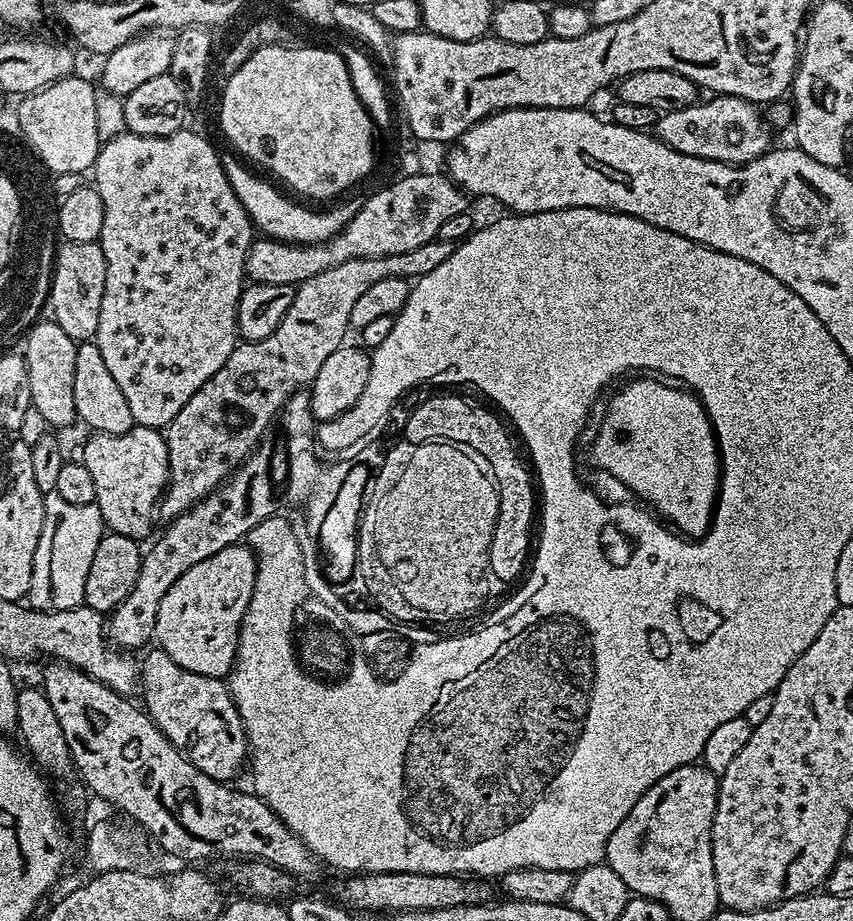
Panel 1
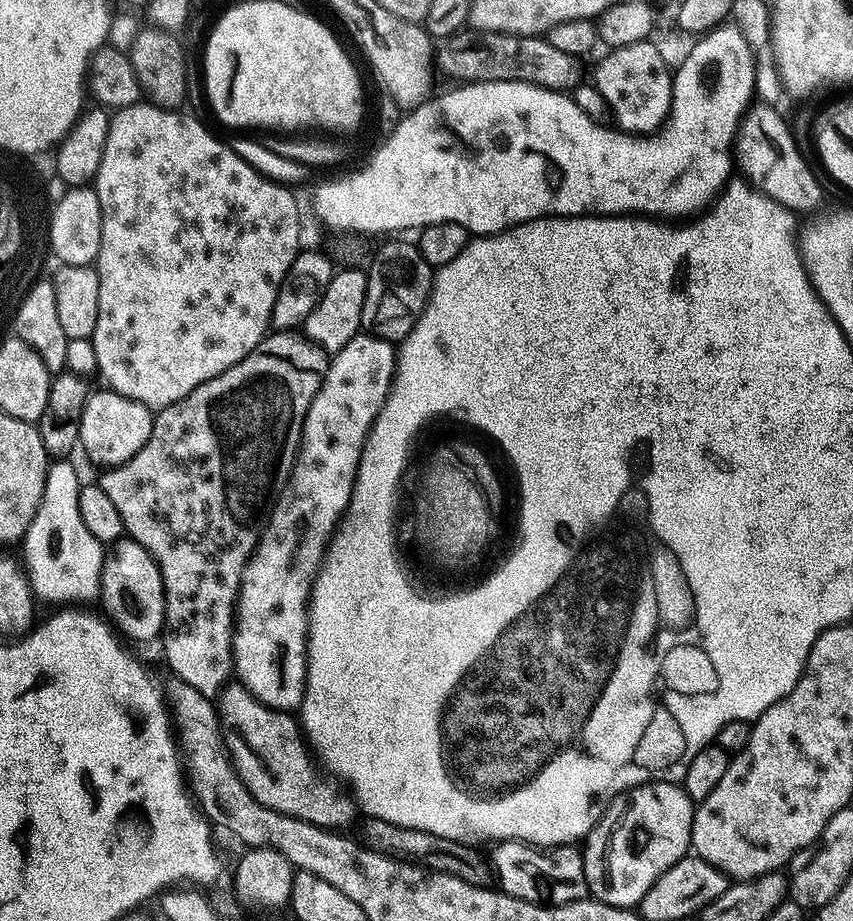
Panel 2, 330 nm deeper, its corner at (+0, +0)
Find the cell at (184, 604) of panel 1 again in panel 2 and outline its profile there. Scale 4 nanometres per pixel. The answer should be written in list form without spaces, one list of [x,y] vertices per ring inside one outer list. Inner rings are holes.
[[[359,332],[327,361],[320,389],[304,416],[296,462],[263,525],[256,550],[244,568],[240,598],[236,601],[236,631],[232,636],[234,676],[255,700],[278,712],[291,713],[299,709],[304,700],[308,667],[308,603],[312,599],[312,588],[316,585],[316,576],[320,573],[328,545],[348,511],[364,443],[392,391],[397,359],[391,341]]]

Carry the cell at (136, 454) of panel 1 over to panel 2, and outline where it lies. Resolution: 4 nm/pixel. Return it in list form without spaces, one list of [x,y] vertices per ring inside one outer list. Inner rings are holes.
[[[111,390],[103,391],[93,391],[82,410],[79,447],[84,448],[85,454],[94,463],[104,464],[100,466],[125,464],[134,458],[134,454],[138,454],[138,450],[142,450],[142,446],[146,446],[154,416],[145,404],[134,402]]]

